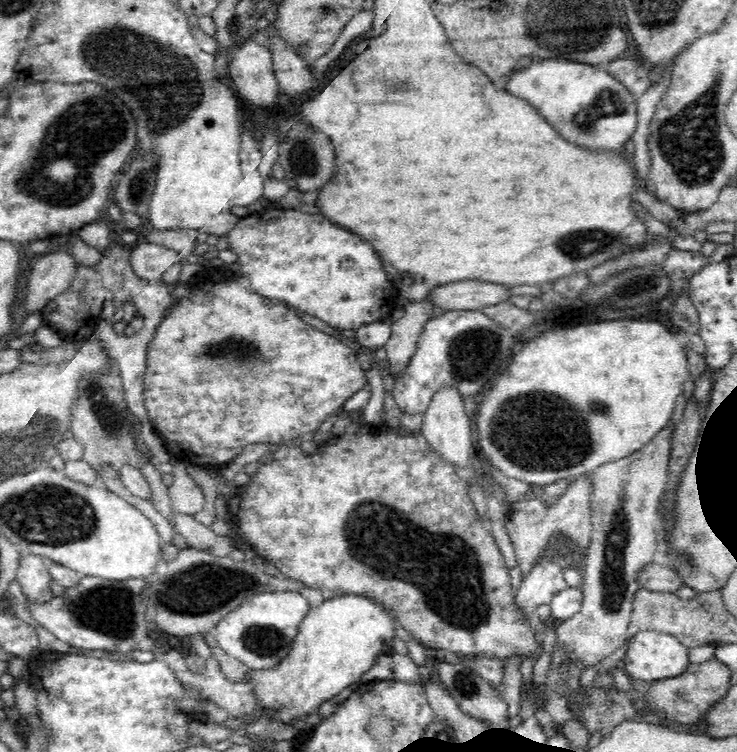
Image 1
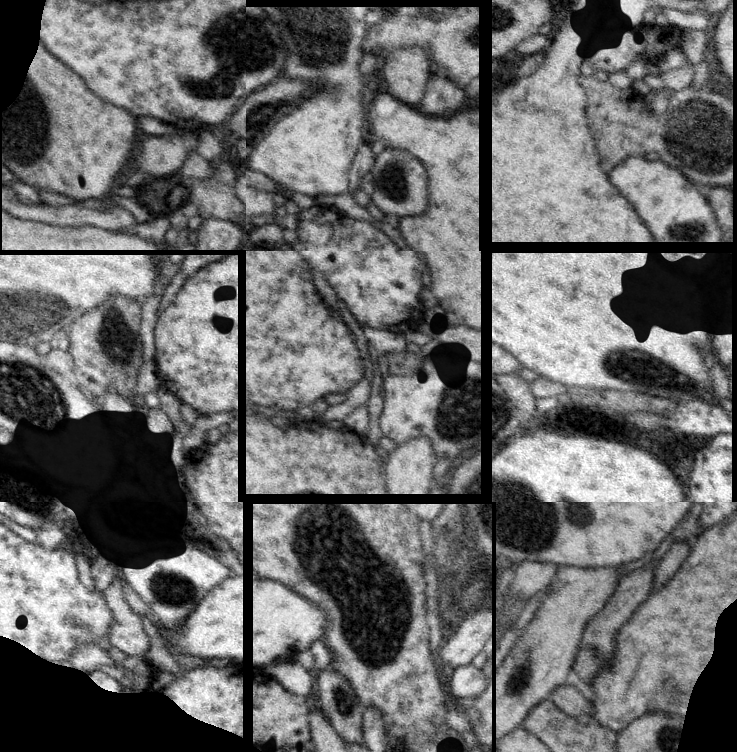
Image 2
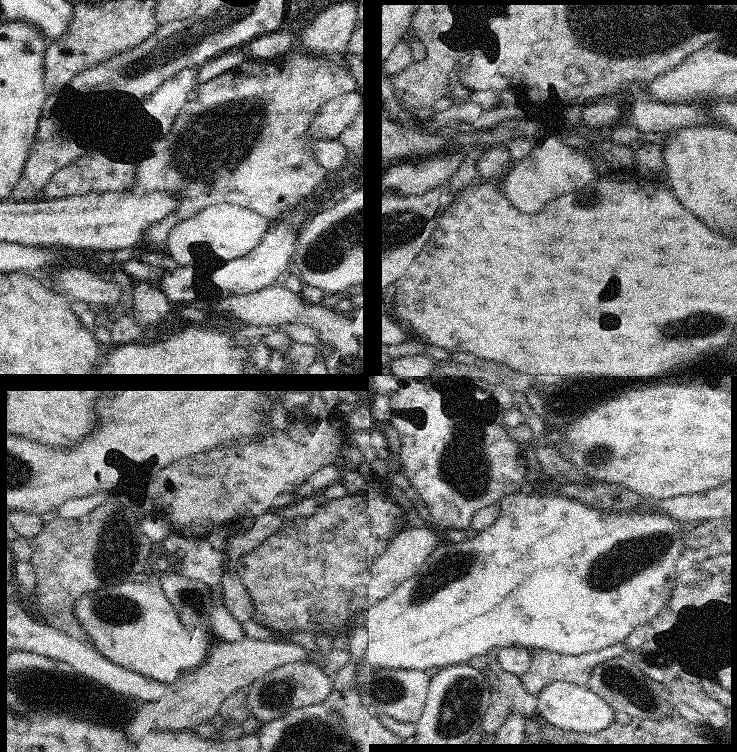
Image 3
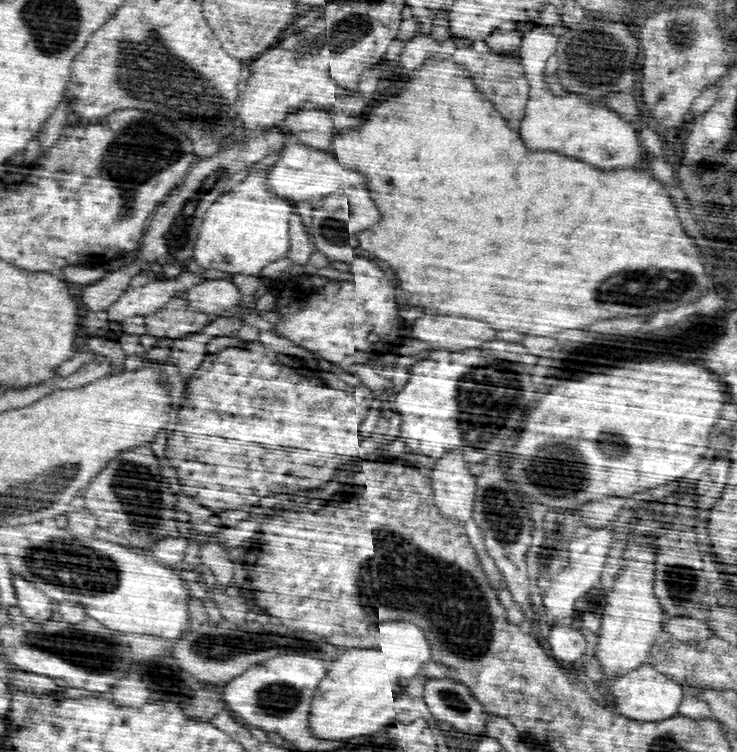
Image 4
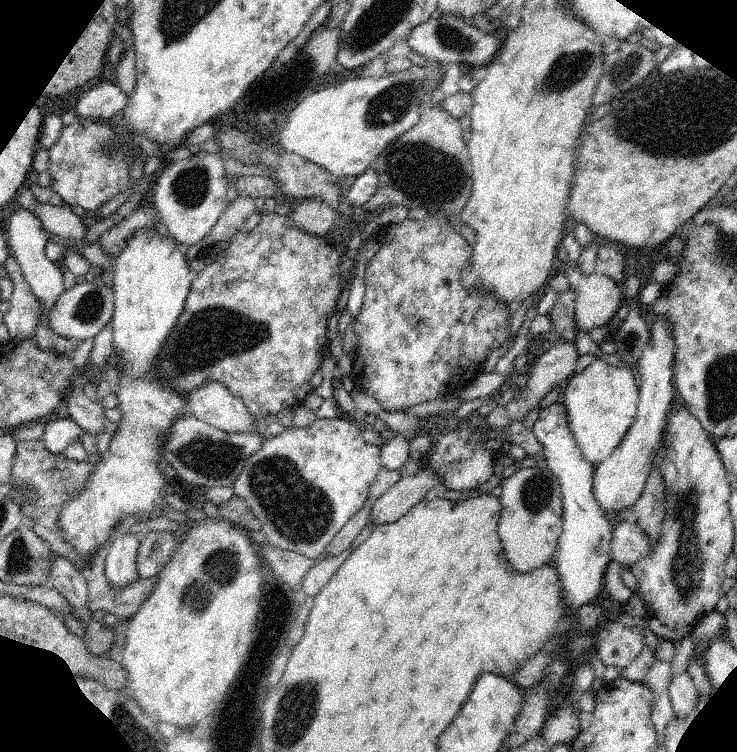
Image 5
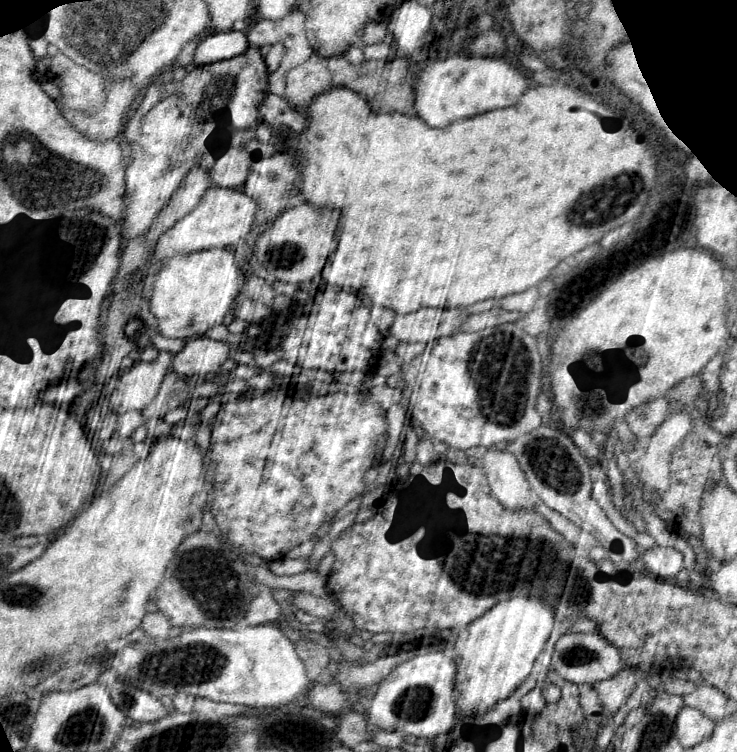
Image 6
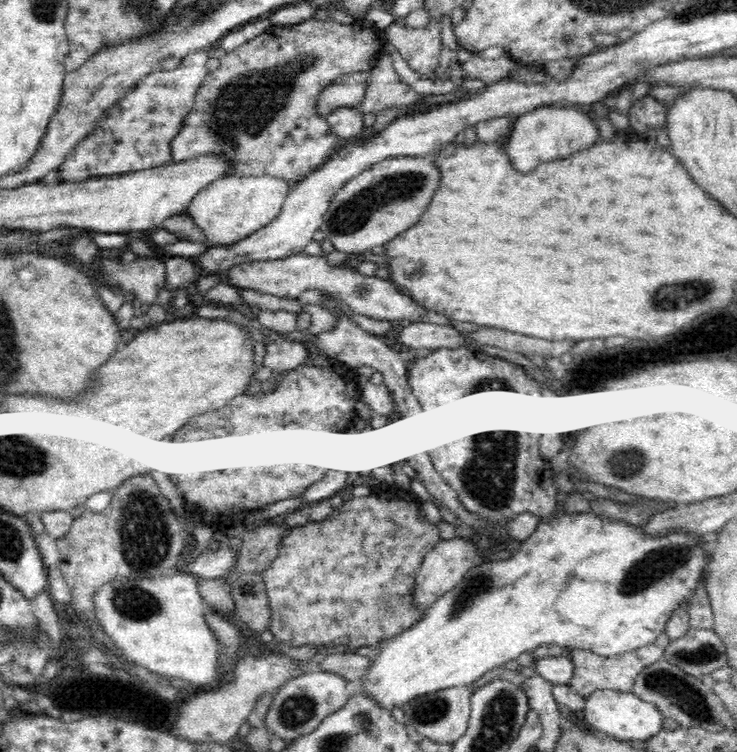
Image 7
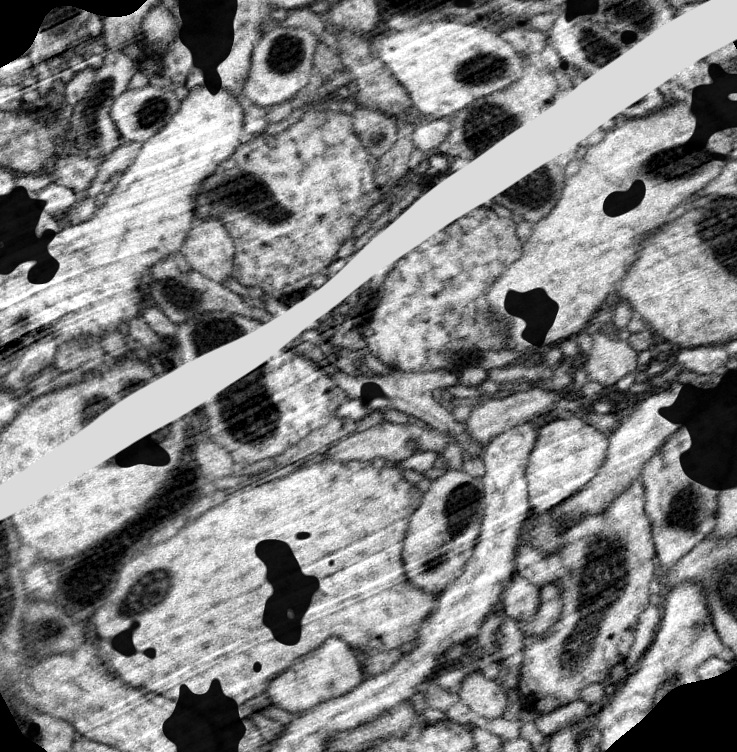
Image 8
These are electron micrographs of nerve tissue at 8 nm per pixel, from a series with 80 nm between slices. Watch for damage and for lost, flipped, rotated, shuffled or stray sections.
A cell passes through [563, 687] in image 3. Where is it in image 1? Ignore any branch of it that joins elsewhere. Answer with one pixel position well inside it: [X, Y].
[651, 655]

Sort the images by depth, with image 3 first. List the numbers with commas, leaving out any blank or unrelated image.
3, 7, 8, 5, 6, 4, 2, 1

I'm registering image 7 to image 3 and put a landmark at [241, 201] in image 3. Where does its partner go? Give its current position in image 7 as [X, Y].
[266, 172]

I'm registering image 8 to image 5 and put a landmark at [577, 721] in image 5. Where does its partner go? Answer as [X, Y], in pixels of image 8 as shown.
[400, 735]

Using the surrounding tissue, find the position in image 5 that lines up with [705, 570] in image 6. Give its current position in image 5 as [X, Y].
[19, 451]

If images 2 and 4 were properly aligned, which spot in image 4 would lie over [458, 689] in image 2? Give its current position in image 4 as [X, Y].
[562, 655]

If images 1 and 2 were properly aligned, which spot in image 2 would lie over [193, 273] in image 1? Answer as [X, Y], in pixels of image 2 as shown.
[247, 231]

